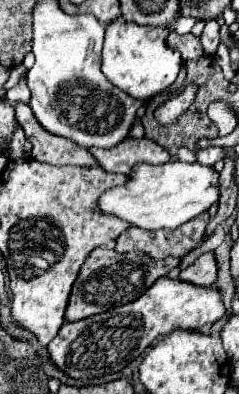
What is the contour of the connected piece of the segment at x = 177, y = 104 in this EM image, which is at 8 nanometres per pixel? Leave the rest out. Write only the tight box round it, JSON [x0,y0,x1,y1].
[156,84,194,124]

